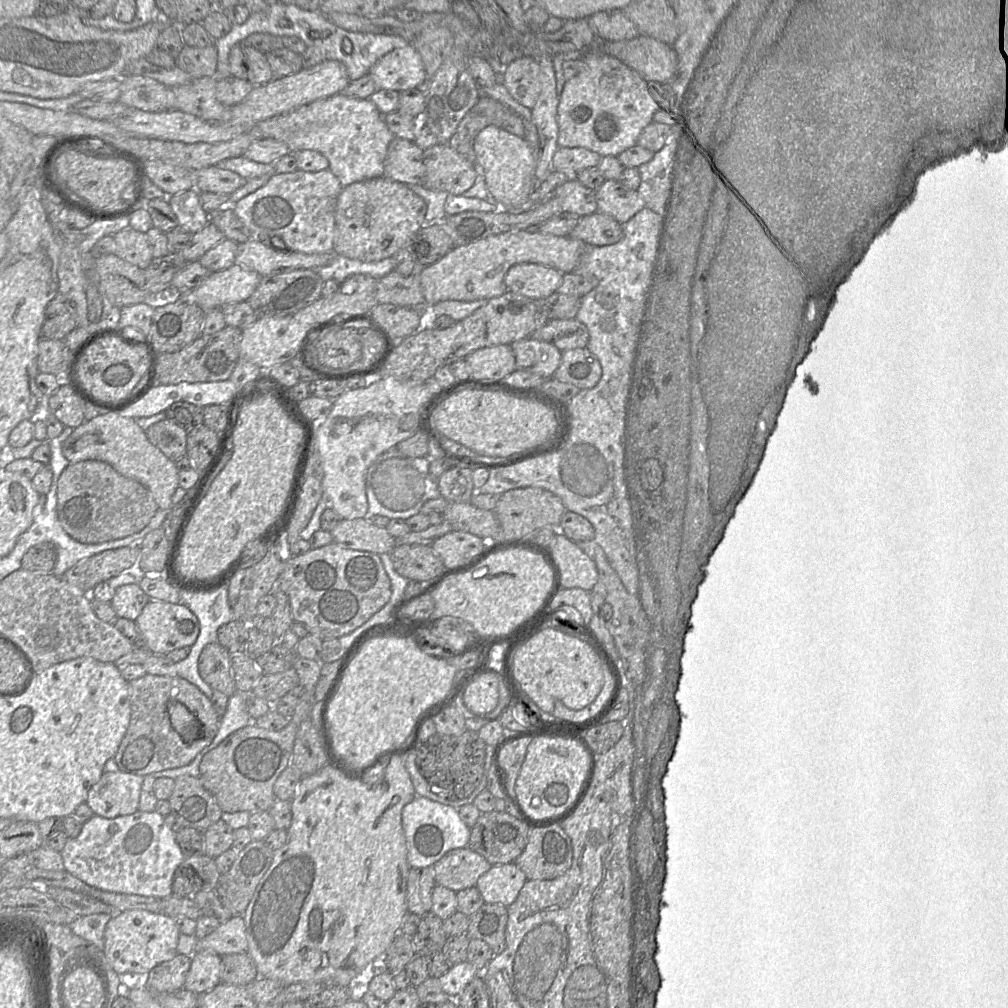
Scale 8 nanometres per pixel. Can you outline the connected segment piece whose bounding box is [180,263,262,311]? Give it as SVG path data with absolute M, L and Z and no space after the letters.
M234 263L229 268L211 273L189 292L180 293L180 301L196 304L204 311L247 301L261 277L257 272Z

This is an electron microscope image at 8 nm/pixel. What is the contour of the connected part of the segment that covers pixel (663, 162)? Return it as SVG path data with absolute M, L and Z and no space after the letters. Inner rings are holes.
M678 134L671 138L651 161L639 168L640 186L638 194L645 202L645 208L664 216L667 211L672 187L672 168L678 145Z

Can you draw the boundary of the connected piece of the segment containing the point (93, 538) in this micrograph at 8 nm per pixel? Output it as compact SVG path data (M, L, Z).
M103 461L70 463L57 482L58 520L70 537L84 544L103 543L140 532L158 509L144 485L119 474Z

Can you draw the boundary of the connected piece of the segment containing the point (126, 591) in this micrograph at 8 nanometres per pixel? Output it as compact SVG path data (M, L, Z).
M133 583L116 588L110 603L117 617L135 621L149 601L139 584Z

